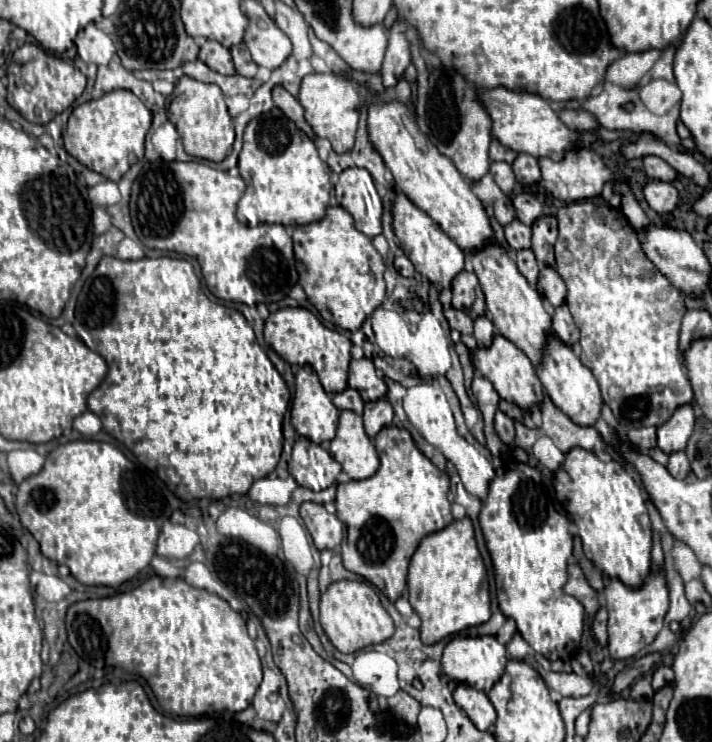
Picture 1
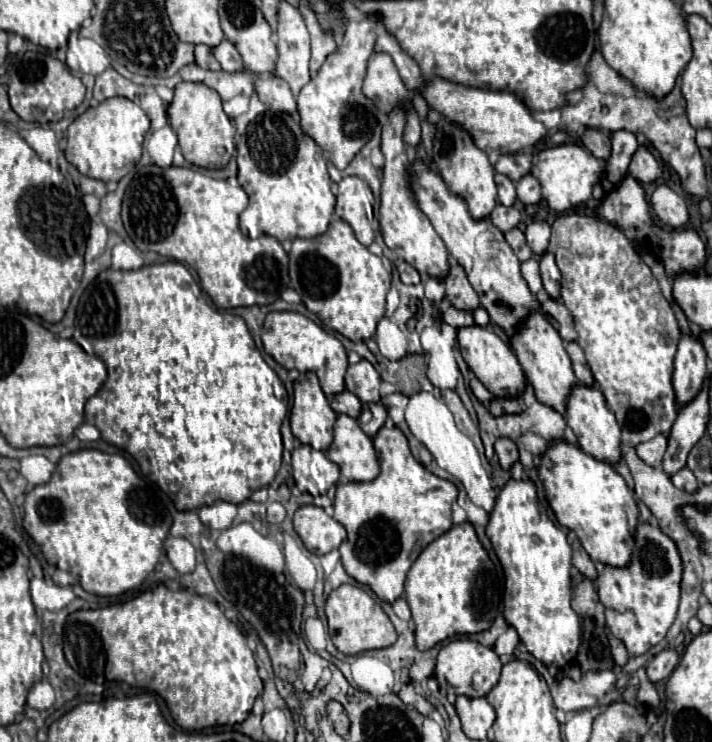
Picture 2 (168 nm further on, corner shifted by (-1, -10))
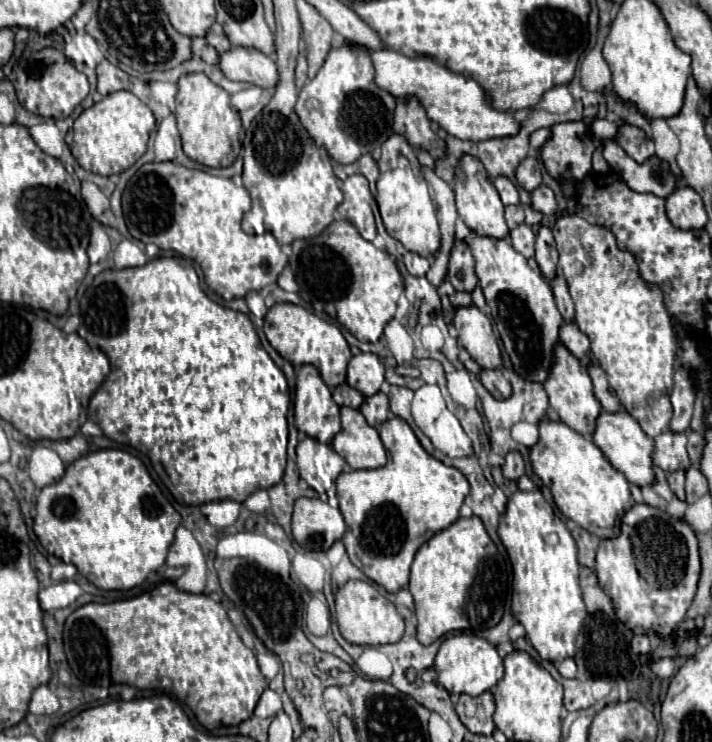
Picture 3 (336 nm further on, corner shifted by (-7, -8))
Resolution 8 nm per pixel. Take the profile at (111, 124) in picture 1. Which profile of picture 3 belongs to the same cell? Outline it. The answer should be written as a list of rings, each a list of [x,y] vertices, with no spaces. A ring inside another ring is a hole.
[[[112,92],[76,118],[72,156],[88,172],[100,176],[122,174],[146,152],[146,144],[150,138],[148,128],[156,128],[152,110],[132,92]]]

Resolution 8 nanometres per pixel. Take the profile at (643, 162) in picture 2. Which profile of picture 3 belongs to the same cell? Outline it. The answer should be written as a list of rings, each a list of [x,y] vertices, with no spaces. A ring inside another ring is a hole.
[[[630,124],[618,126],[618,134],[616,134],[614,142],[618,142],[624,148],[624,152],[630,158],[634,158],[636,162],[644,162],[650,156],[654,156],[654,142],[652,142],[652,138],[648,138],[636,126],[630,126]]]

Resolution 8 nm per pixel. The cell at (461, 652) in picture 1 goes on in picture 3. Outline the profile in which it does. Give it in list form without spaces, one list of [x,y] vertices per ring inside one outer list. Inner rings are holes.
[[[463,631],[451,635],[442,642],[434,658],[434,670],[436,670],[438,684],[442,684],[448,692],[454,692],[454,694],[466,692],[470,696],[478,696],[490,690],[504,676],[502,658],[498,656],[496,648],[488,640],[478,638],[475,633]]]

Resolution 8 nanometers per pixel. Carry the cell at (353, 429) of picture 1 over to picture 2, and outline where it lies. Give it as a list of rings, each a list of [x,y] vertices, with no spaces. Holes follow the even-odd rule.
[[[338,416],[334,424],[334,442],[326,454],[340,466],[342,476],[350,482],[370,482],[380,472],[372,440],[350,416]]]

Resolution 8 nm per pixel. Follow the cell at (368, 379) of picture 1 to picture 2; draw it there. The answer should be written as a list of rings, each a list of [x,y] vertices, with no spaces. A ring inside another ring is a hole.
[[[368,360],[350,364],[346,372],[346,390],[354,392],[364,404],[380,402],[380,374]]]

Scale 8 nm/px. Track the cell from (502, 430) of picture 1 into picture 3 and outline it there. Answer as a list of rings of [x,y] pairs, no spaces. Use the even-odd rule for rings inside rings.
[[[508,452],[504,460],[506,462],[502,466],[502,472],[508,480],[518,480],[520,476],[524,476],[524,462],[522,462],[522,456],[518,452]]]

